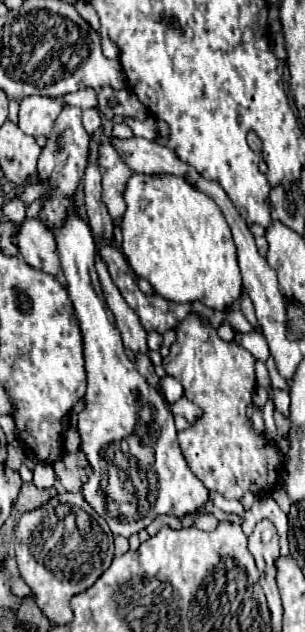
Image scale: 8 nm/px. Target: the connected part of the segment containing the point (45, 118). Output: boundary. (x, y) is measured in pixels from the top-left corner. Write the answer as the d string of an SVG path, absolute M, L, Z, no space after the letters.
M29 95L21 101L21 107L19 107L19 127L27 135L47 137L61 109L63 109L63 103L59 99Z

